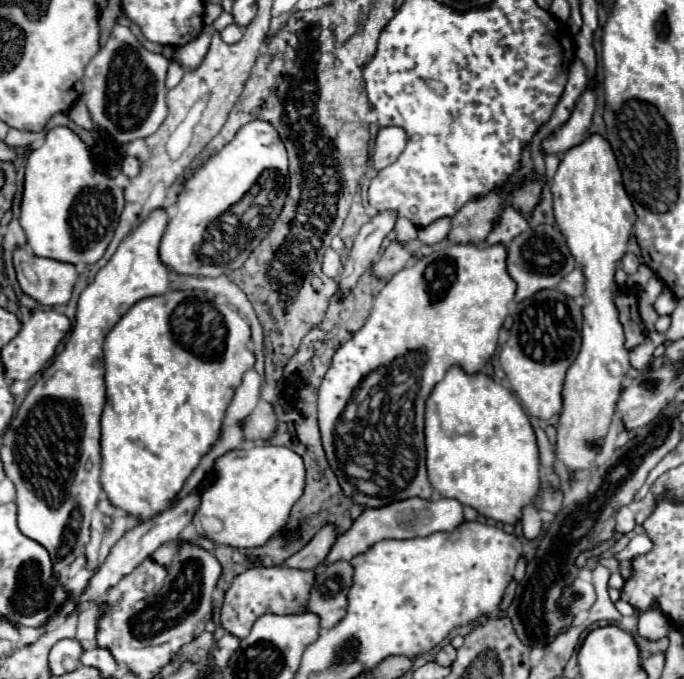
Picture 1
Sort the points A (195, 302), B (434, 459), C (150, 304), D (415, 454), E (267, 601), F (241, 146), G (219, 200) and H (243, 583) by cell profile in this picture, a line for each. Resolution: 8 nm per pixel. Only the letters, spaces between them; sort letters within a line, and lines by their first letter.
A C
B
D
E H
F G

